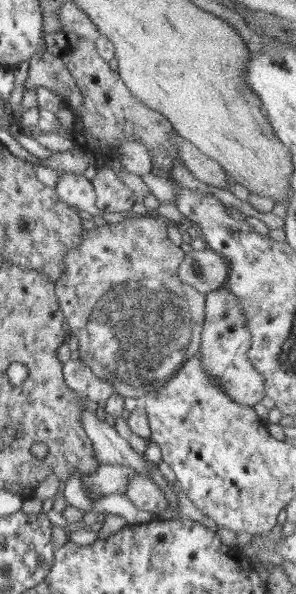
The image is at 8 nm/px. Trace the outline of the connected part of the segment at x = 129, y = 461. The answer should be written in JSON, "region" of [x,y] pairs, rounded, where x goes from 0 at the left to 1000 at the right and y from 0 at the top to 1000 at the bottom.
{"region":[[[294,685],[274,689],[277,719],[304,739],[314,753],[314,764],[324,776],[341,783],[409,783],[456,790],[463,798],[503,803],[503,785],[483,766],[463,764],[426,739],[402,734],[402,729],[365,715],[341,710],[324,694],[301,692]]]}

